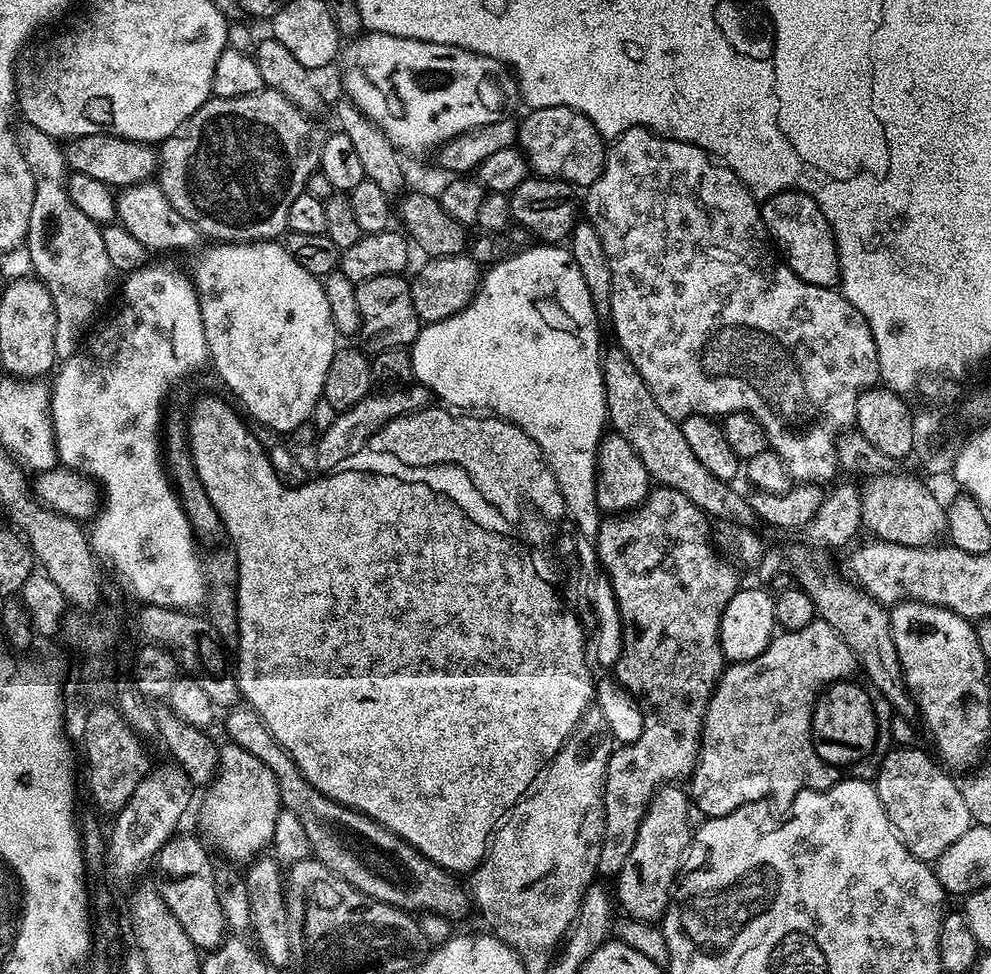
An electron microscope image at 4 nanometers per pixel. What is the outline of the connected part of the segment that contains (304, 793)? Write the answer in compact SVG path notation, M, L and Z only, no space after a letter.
M241 702L235 708L227 709L225 716L228 716L224 720L224 732L228 735L227 739L231 743L242 746L242 750L254 754L254 758L262 761L274 774L274 778L278 782L281 805L287 811L293 812L302 822L302 826L306 830L311 855L315 859L321 860L331 872L338 874L346 882L350 882L350 886L354 886L359 892L364 892L367 896L372 896L387 904L393 904L395 908L402 908L406 912L413 914L434 912L451 918L467 914L468 904L470 908L469 889L465 885L463 888L456 881L459 879L449 869L423 856L413 844L408 844L401 836L394 834L386 825L380 824L377 820L372 820L366 813L358 812L354 808L347 808L346 805L319 792L302 775L300 768L292 760L292 755L276 741L274 734L270 734L270 730L264 724L264 719L247 703Z

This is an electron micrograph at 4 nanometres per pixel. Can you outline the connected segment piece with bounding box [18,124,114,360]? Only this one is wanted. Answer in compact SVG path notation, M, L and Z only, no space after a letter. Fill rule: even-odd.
M25 125L24 128L23 131L19 131L18 139L35 182L35 196L30 210L26 247L32 258L35 275L44 282L50 290L51 297L54 298L55 354L57 359L65 360L75 354L81 343L80 331L83 330L84 323L107 302L108 291L112 288L114 269L108 257L108 247L102 242L101 225L95 224L89 216L82 214L82 210L78 210L78 206L67 190L70 169L63 147L58 146L59 141L55 137L47 135L32 125Z

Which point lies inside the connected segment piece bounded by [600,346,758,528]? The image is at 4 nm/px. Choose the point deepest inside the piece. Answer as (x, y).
(633, 412)

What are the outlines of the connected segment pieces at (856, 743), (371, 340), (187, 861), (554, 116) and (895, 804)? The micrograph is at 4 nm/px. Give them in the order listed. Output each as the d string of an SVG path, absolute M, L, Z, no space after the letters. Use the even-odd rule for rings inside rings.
M847 679L840 680L837 684L829 684L820 693L820 697L816 700L816 708L812 711L812 745L827 764L837 766L856 764L859 760L866 759L876 744L876 712L872 709L873 693L863 683L862 685L852 683L851 679Z
M403 275L379 276L370 278L356 285L358 294L358 314L360 315L359 339L364 339L363 347L369 353L375 354L391 348L408 348L418 338L422 327L420 315L414 310L414 298L412 297L412 285Z
M177 834L167 840L160 850L158 865L164 875L164 884L159 885L166 906L182 922L182 930L190 934L197 948L211 950L217 948L226 936L226 923L220 901L221 889L216 886L216 876L212 873L212 860L204 849L204 844L196 836Z
M566 106L533 108L529 116L519 121L518 147L528 159L528 167L537 177L564 180L586 190L599 178L606 159L606 141L599 130L579 112Z
M896 746L891 750L893 752L885 754L880 773L874 777L876 793L906 850L914 854L914 858L935 862L942 850L962 838L974 823L966 807L964 789L959 783L955 784L947 776L949 773L931 756L932 761L920 746Z

